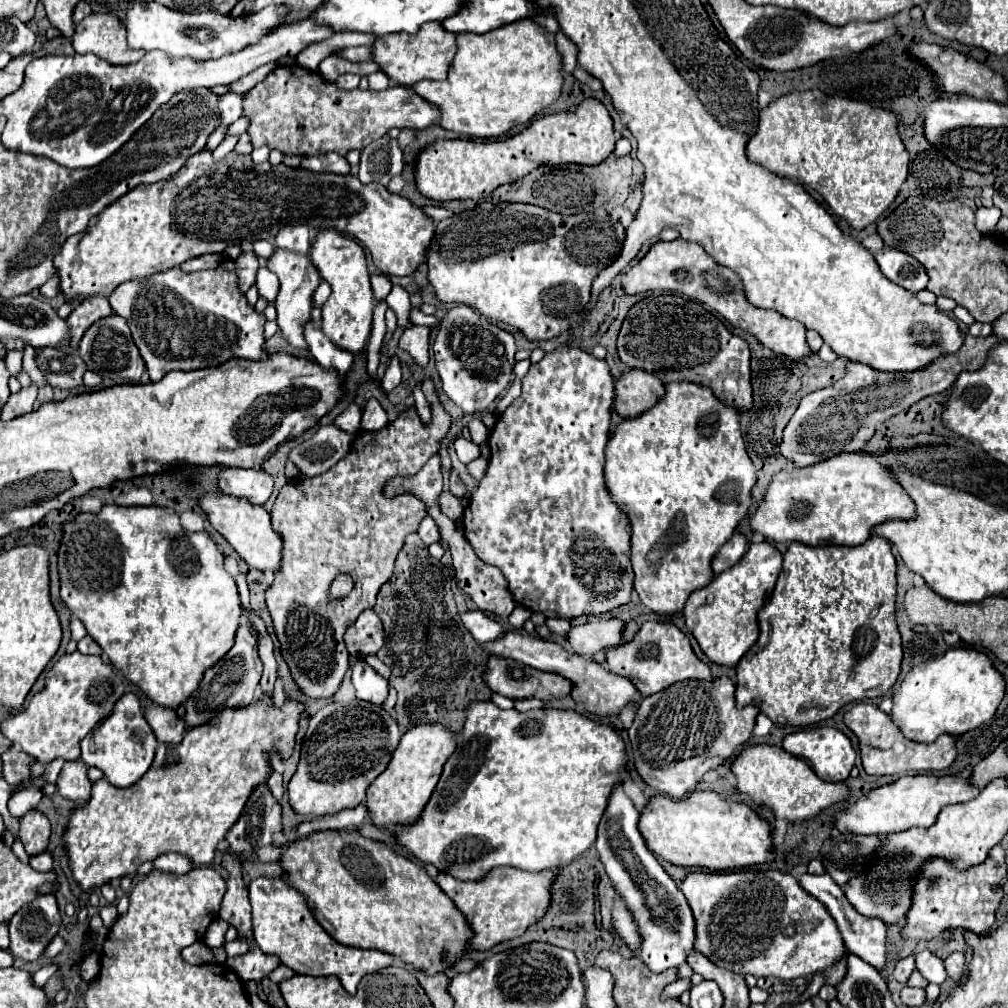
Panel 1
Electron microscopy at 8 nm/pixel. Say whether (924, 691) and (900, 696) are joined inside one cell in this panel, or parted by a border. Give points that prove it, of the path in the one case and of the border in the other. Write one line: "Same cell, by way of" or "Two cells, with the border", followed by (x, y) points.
Same cell, by way of (912, 698)

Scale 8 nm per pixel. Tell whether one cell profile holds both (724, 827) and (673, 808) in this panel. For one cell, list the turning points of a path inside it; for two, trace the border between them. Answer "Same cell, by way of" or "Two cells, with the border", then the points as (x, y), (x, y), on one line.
Same cell, by way of (701, 816)

